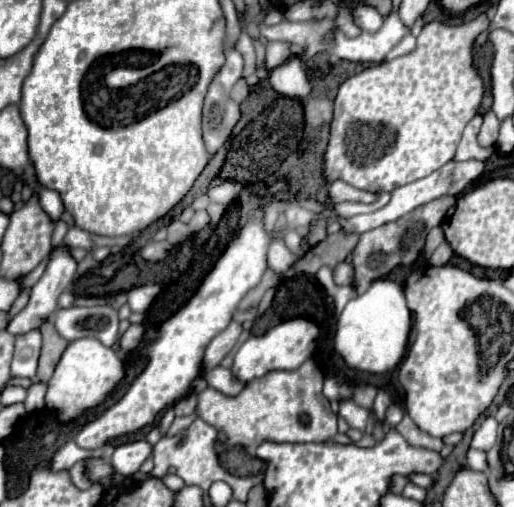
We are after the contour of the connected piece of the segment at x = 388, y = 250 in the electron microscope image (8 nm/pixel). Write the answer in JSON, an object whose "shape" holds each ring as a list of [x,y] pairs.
{"shape":[[[441,196],[441,198],[437,198],[425,206],[415,208],[411,214],[407,214],[395,222],[383,224],[379,228],[373,228],[373,230],[361,234],[359,244],[355,246],[355,252],[351,258],[351,262],[355,266],[355,290],[361,294],[369,288],[371,280],[381,278],[383,274],[391,272],[399,264],[415,262],[421,248],[425,246],[425,238],[427,238],[429,230],[443,220],[445,212],[455,204],[455,200],[457,200],[455,196]]]}

